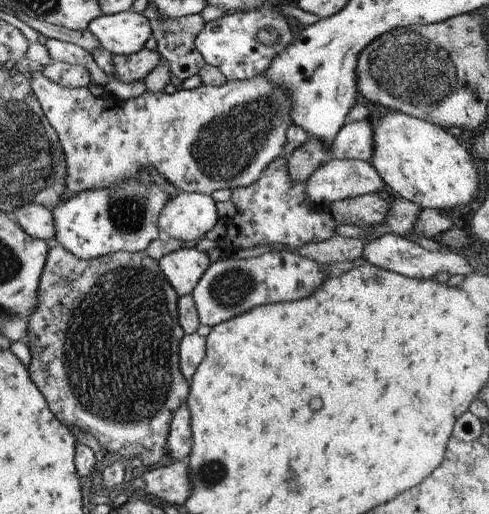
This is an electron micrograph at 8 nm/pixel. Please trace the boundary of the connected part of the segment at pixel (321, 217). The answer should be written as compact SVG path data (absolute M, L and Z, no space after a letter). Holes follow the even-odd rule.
M286 156L277 157L265 165L257 181L245 187L231 189L230 199L235 206L235 213L226 221L225 235L220 240L223 250L247 249L255 246L273 245L289 248L325 241L335 235L335 219L324 209L315 209L311 199L305 199L305 182L291 181L287 173ZM265 235L267 237L265 241Z

